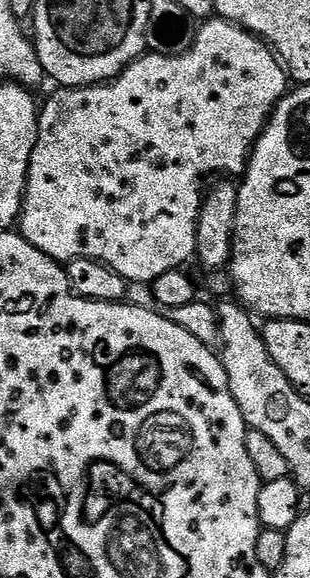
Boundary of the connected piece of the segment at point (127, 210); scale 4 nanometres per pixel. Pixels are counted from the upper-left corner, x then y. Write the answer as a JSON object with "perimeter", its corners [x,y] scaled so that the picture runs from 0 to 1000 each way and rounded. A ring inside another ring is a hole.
{"perimeter":[[[668,33],[668,35],[658,35],[658,36],[655,36],[655,38],[652,38],[652,42],[645,42],[645,43],[642,43],[642,45],[639,45],[639,50],[635,50],[635,55],[632,55],[632,59],[629,59],[629,73],[626,73],[626,74],[623,74],[623,81],[610,81],[610,88],[597,88],[597,90],[594,90],[594,92],[587,92],[587,93],[584,93],[584,95],[571,95],[571,97],[568,97],[568,99],[535,99],[535,97],[532,97],[532,95],[506,95],[506,93],[503,93],[503,92],[494,92],[494,90],[477,90],[477,92],[474,92],[474,93],[471,93],[471,95],[465,95],[465,97],[458,97],[458,99],[452,99],[452,100],[448,100],[448,104],[442,104],[442,106],[429,106],[429,107],[423,107],[423,111],[419,111],[419,112],[413,112],[413,114],[410,114],[410,118],[406,118],[406,119],[400,119],[400,121],[397,121],[397,125],[394,125],[394,126],[387,126],[387,128],[384,128],[384,131],[381,131],[381,133],[374,133],[374,135],[371,135],[371,138],[368,138],[368,140],[348,140],[348,142],[342,142],[342,144],[335,144],[335,145],[326,145],[326,147],[287,147],[287,149],[277,149],[277,151],[271,151],[271,152],[261,152],[261,154],[219,154],[219,152],[213,152],[213,151],[190,151],[190,152],[181,152],[181,154],[177,154],[177,156],[174,156],[174,157],[177,157],[177,159],[181,159],[181,161],[177,161],[177,163],[171,163],[171,164],[168,164],[168,168],[165,168],[165,170],[158,170],[158,171],[155,171],[155,175],[152,175],[152,183],[148,183],[148,182],[145,182],[145,180],[142,180],[142,182],[139,182],[139,183],[135,183],[135,187],[129,187],[129,190],[126,190],[126,232],[123,232],[123,234],[119,234],[119,247],[116,247],[116,249],[113,249],[113,253],[110,253],[110,254],[106,254],[106,268],[103,268],[103,270],[100,270],[100,280],[97,280],[97,282],[94,282],[94,296],[90,296],[90,298],[87,298],[87,329],[84,329],[84,330],[77,330],[77,332],[74,332],[74,367],[71,367],[71,369],[65,369],[65,372],[61,372],[61,381],[58,381],[58,384],[55,384],[55,396],[58,396],[58,401],[61,401],[61,403],[65,403],[65,405],[68,405],[68,407],[71,407],[71,410],[74,410],[74,412],[77,412],[77,413],[84,413],[84,417],[90,417],[90,419],[94,419],[94,420],[106,420],[106,427],[119,427],[119,434],[132,434],[132,436],[135,436],[135,438],[142,438],[142,439],[145,439],[145,441],[158,441],[158,443],[161,443],[161,445],[165,445],[165,446],[168,446],[168,448],[174,448],[174,450],[177,450],[177,452],[187,452],[187,453],[194,453],[194,455],[213,455],[213,453],[223,453],[223,452],[245,452],[245,450],[248,450],[248,448],[287,448],[287,450],[290,450],[290,452],[323,452],[323,455],[326,455],[326,457],[332,457],[332,458],[345,458],[345,460],[352,460],[352,464],[358,464],[358,467],[361,467],[361,469],[368,469],[368,471],[371,471],[371,472],[374,472],[374,474],[377,474],[377,476],[390,476],[390,478],[394,478],[394,479],[397,479],[397,481],[400,481],[400,483],[406,483],[406,486],[410,486],[410,488],[413,488],[413,490],[419,490],[419,488],[477,488],[477,490],[494,490],[494,488],[497,488],[497,486],[500,486],[500,484],[506,484],[506,481],[513,481],[513,479],[516,479],[516,478],[519,478],[519,476],[532,476],[532,469],[558,469],[558,467],[561,467],[561,465],[574,465],[574,464],[581,464],[581,462],[590,462],[590,460],[600,460],[600,457],[597,457],[597,455],[600,455],[600,452],[603,452],[603,450],[610,450],[610,448],[613,448],[613,450],[619,450],[619,446],[626,446],[626,445],[629,445],[629,422],[632,422],[632,420],[635,420],[635,379],[639,379],[639,377],[642,377],[642,360],[648,360],[648,356],[655,356],[655,343],[658,343],[658,339],[661,339],[661,318],[658,318],[658,320],[655,320],[655,311],[661,311],[661,310],[665,310],[665,306],[668,306],[668,304],[674,304],[674,303],[677,303],[677,299],[706,299],[706,301],[694,301],[694,303],[758,303],[758,301],[745,301],[745,299],[761,299],[761,303],[771,303],[771,301],[781,301],[781,299],[784,299],[784,298],[787,298],[787,294],[794,294],[794,289],[797,289],[797,282],[800,282],[800,277],[803,277],[803,266],[806,266],[806,263],[810,263],[810,260],[813,260],[813,258],[819,258],[819,254],[823,254],[823,242],[826,242],[826,240],[829,240],[829,239],[832,239],[832,237],[839,237],[839,234],[842,234],[842,232],[848,232],[848,221],[852,221],[852,220],[858,220],[858,218],[861,218],[861,204],[865,204],[865,202],[871,202],[871,199],[874,199],[874,196],[877,196],[877,194],[881,194],[881,192],[884,192],[884,190],[887,190],[887,183],[890,183],[890,182],[897,182],[897,178],[900,178],[900,173],[906,173],[906,170],[913,170],[913,168],[923,168],[923,166],[926,166],[926,163],[929,163],[929,159],[932,159],[932,128],[929,128],[929,125],[926,125],[926,121],[923,121],[923,118],[919,118],[919,114],[916,114],[916,111],[913,111],[913,107],[910,107],[910,106],[903,106],[903,104],[900,104],[900,100],[897,100],[897,99],[890,99],[890,97],[887,97],[887,87],[884,87],[884,85],[877,85],[877,83],[874,83],[874,80],[871,80],[871,78],[865,78],[865,76],[861,76],[861,73],[858,73],[858,71],[852,71],[852,69],[848,69],[848,66],[842,66],[842,64],[826,64],[826,62],[823,62],[823,59],[819,59],[819,57],[810,57],[810,55],[803,55],[803,54],[800,54],[800,52],[797,52],[797,50],[784,50],[784,48],[781,48],[781,47],[774,47],[774,43],[755,43],[755,42],[752,42],[752,40],[748,40],[748,36],[723,36],[723,35],[716,35],[716,33]]]}

